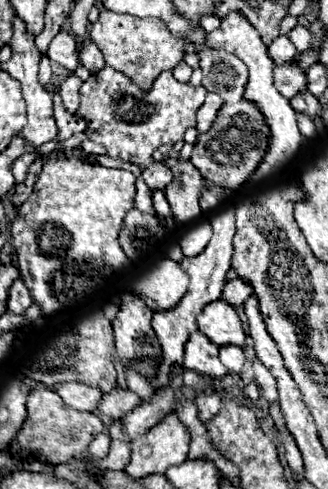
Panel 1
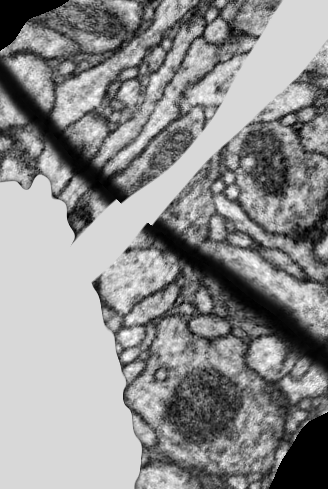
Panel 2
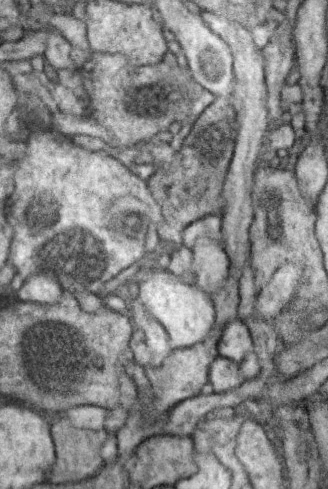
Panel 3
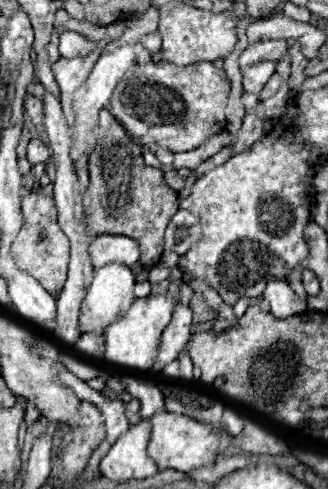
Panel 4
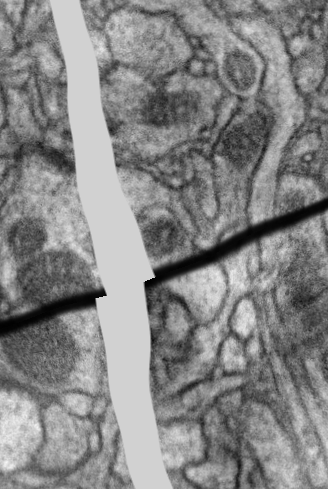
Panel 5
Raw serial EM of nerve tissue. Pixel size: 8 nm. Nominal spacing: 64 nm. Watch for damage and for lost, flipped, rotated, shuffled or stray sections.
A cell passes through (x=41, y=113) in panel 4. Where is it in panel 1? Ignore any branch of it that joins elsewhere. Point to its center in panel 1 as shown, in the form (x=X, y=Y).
(x=310, y=104)

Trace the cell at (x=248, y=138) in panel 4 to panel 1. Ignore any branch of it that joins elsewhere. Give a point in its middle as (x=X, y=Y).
(x=70, y=92)

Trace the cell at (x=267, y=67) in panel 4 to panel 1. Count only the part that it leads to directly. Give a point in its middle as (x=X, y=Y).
(x=63, y=49)

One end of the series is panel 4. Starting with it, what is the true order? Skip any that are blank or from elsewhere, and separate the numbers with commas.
4, 2, 3, 5, 1

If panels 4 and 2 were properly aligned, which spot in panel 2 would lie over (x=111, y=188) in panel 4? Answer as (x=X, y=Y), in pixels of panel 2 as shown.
(x=150, y=172)

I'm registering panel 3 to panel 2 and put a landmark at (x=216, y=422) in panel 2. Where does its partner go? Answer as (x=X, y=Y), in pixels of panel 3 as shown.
(x=31, y=356)

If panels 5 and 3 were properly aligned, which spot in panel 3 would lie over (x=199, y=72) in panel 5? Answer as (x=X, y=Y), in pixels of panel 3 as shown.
(x=173, y=66)

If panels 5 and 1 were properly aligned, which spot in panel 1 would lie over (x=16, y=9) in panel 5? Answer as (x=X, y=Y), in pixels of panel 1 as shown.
(x=36, y=10)

